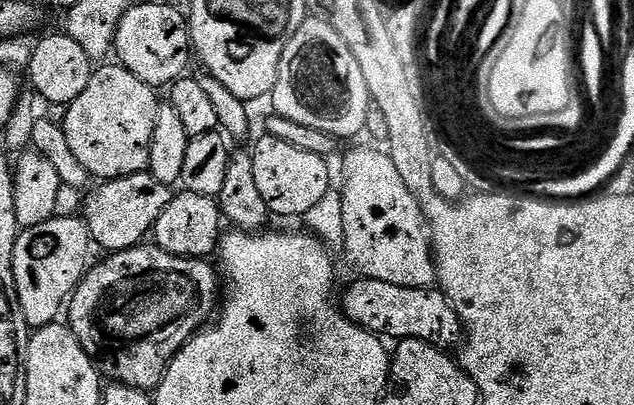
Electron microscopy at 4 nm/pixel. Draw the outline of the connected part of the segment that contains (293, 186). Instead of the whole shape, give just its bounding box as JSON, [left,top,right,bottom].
[251,134,331,217]

